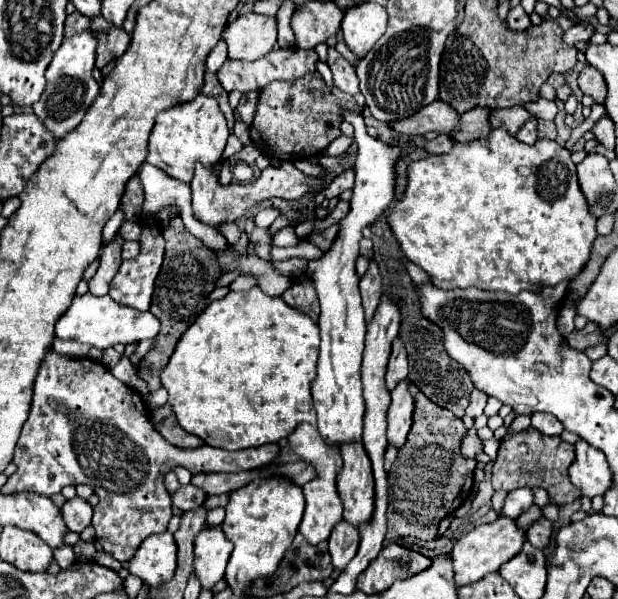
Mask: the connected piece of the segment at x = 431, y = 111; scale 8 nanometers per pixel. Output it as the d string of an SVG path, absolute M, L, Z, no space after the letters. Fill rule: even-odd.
M435 101L433 105L423 107L421 111L417 111L417 115L411 115L409 119L389 123L389 127L405 135L423 135L427 131L449 133L453 131L453 127L457 127L457 123L459 123L459 113L451 111L447 103Z

